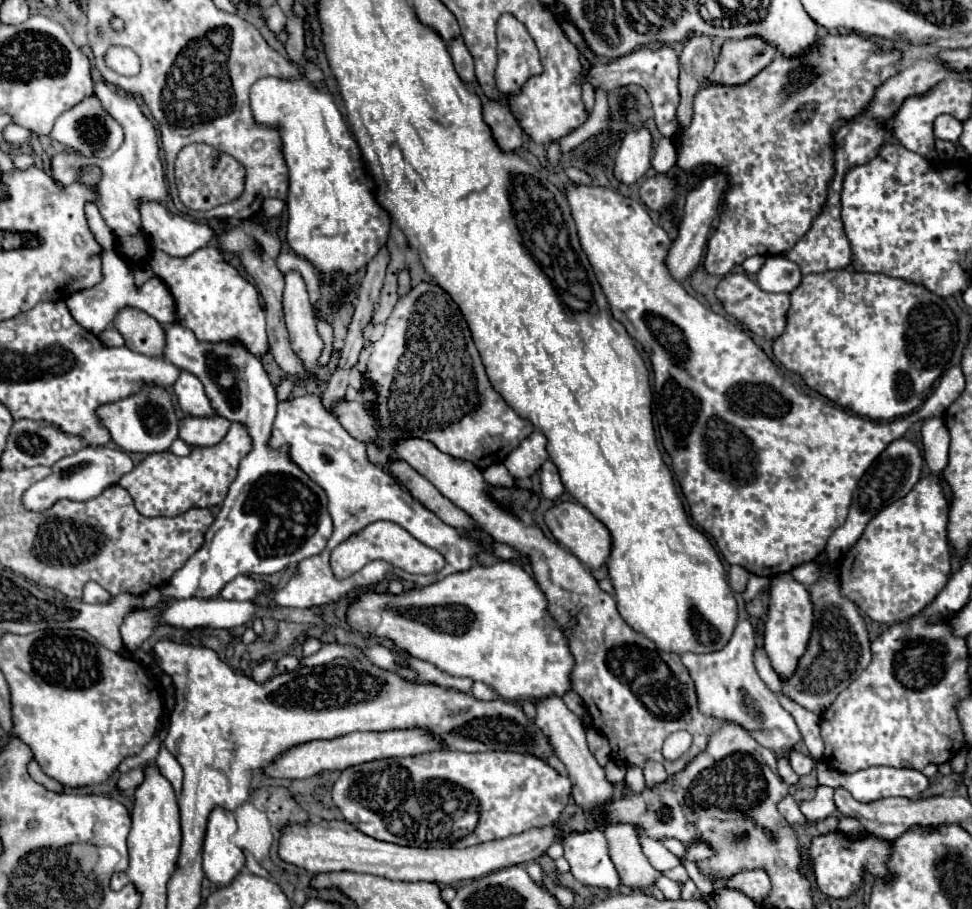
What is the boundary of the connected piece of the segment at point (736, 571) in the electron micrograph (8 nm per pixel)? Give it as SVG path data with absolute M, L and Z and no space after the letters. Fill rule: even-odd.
M732 565L730 567L730 573L728 573L728 583L730 583L730 587L734 589L734 591L738 591L738 593L742 593L742 567L738 567L738 565Z

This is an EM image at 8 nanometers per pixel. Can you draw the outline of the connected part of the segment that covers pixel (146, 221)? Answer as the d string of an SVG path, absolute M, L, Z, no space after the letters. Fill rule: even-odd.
M138 203L142 229L154 249L162 249L172 257L186 257L214 239L214 229L208 223L182 219L168 211L164 203Z

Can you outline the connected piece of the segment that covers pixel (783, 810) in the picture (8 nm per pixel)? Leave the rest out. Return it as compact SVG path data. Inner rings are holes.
M786 795L782 801L778 801L778 811L780 815L788 821L788 823L800 823L800 825L806 825L804 821L804 815L800 813L796 801L792 799L792 795Z

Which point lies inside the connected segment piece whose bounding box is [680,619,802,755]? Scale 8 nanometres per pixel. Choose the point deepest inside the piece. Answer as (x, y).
(728, 687)

